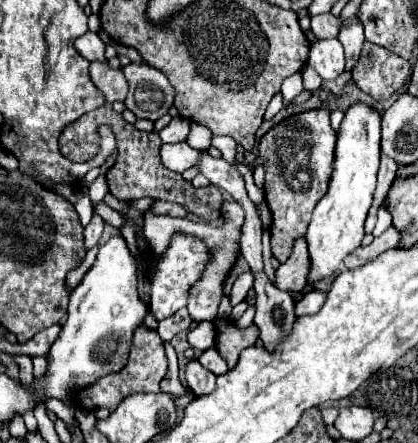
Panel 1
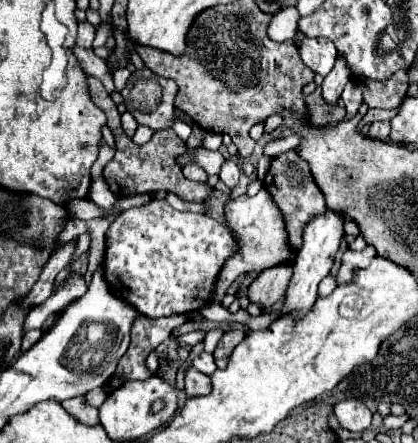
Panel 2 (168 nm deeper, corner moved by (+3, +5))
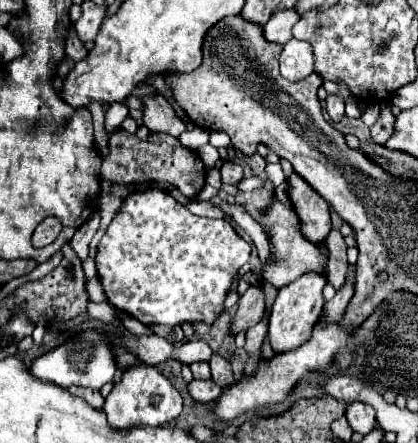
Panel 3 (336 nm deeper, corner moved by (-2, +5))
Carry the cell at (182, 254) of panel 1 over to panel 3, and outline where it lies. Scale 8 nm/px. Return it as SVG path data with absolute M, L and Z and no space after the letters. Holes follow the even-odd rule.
M149 187L129 193L119 213L113 217L103 239L99 241L95 267L103 285L107 301L141 321L143 325L183 325L183 323L207 323L213 325L225 311L225 297L231 291L233 279L239 269L249 261L251 245L237 235L237 231L225 219L197 217L177 203L169 191Z

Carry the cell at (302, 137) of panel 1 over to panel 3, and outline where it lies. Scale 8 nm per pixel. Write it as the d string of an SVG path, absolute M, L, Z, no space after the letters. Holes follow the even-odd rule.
M295 173L291 175L291 187L289 187L289 199L293 203L295 213L301 219L301 233L313 241L325 241L325 237L331 231L331 217L329 217L329 205L319 197L303 179L299 179Z

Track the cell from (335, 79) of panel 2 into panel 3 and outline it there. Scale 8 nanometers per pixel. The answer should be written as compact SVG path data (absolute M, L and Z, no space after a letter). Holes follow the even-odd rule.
M329 95L327 97L327 113L329 113L329 119L333 123L339 123L343 119L343 115L345 115L345 103L341 99Z

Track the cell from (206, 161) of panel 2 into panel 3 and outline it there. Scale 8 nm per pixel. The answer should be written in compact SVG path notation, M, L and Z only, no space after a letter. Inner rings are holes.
M225 161L225 165L221 167L221 177L223 177L223 183L237 185L243 179L243 167L233 161Z

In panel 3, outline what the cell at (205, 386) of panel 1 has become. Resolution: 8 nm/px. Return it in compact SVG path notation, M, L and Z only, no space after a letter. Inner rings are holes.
M193 379L189 385L187 385L187 389L189 389L189 395L197 401L197 403L211 403L211 401L215 401L219 395L221 395L221 387L219 385L215 385L213 381L197 381L197 379Z

